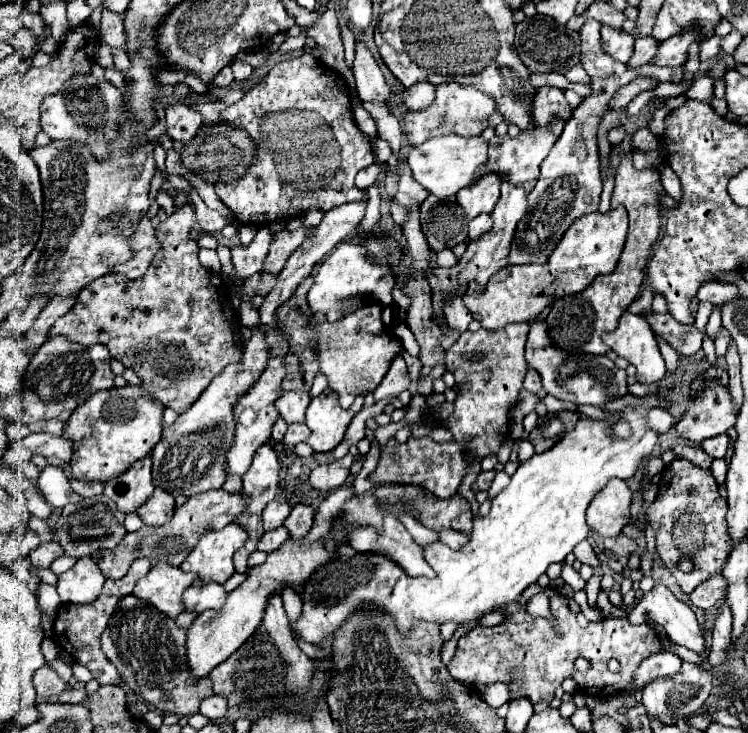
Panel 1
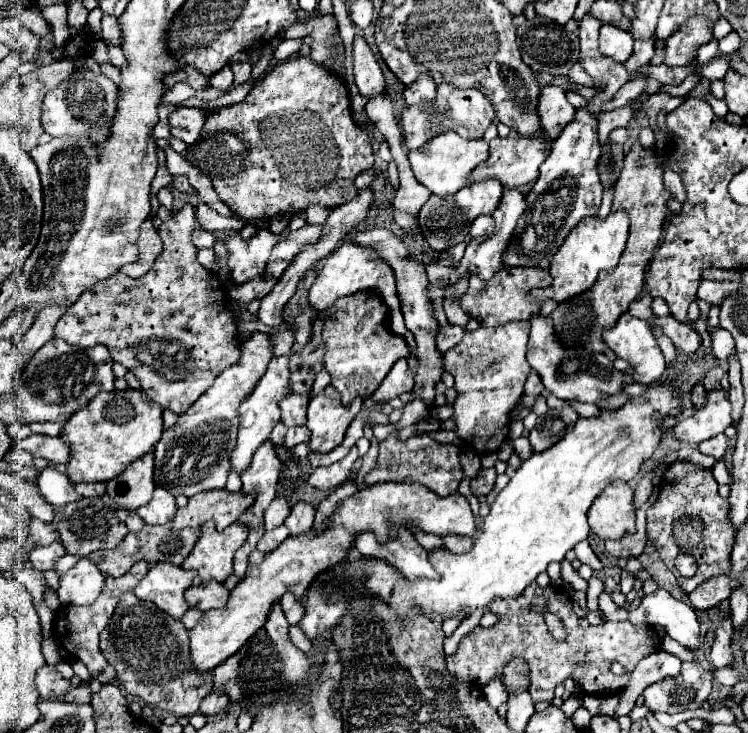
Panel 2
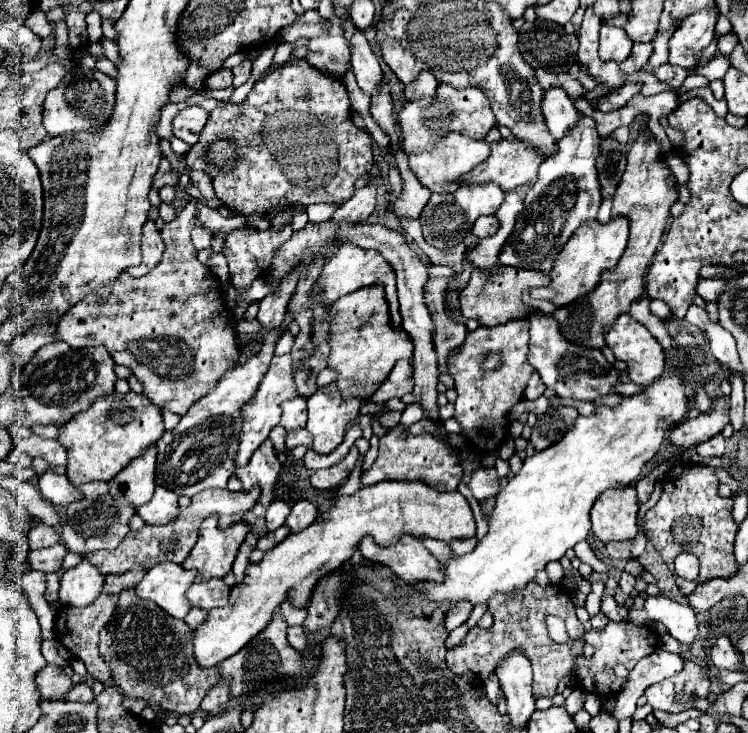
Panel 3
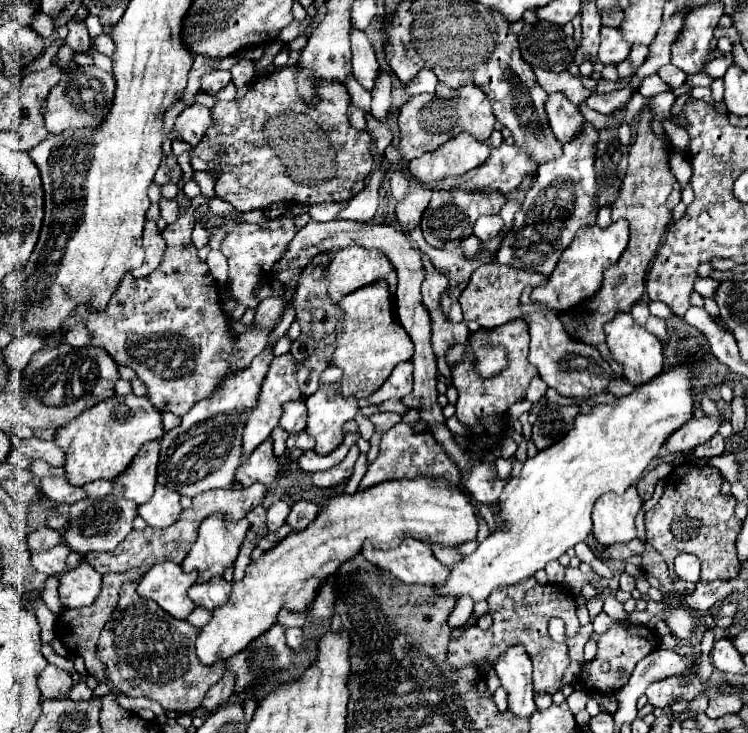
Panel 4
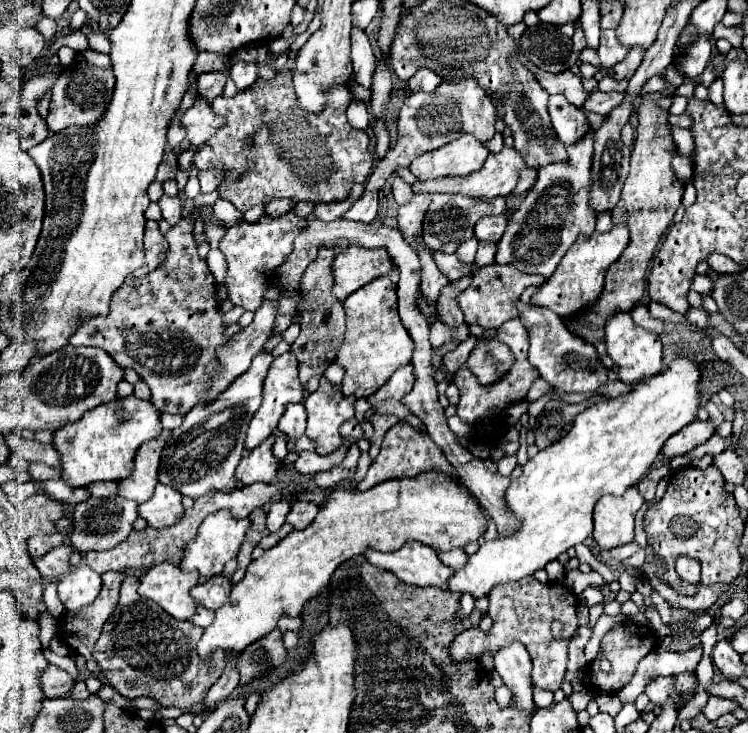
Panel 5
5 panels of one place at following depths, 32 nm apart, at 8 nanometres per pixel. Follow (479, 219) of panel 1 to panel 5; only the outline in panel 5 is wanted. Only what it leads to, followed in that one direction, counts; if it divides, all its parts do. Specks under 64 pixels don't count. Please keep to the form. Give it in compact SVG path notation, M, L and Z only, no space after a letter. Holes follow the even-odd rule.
M500 214L500 216L486 216L484 220L480 220L476 224L476 238L478 240L490 240L490 242L498 242L500 236L504 234L504 228L506 228L508 220L506 220L506 214Z

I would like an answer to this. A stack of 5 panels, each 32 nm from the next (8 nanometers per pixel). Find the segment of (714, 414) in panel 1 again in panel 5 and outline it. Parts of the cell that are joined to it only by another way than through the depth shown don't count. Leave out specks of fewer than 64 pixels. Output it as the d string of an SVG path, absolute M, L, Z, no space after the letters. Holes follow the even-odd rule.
M696 420L696 422L688 424L686 428L682 428L676 436L670 436L662 448L662 454L664 454L664 458L684 456L690 450L694 450L696 446L704 444L704 440L708 440L714 432L716 432L716 428L712 426L710 420L706 420L706 422Z

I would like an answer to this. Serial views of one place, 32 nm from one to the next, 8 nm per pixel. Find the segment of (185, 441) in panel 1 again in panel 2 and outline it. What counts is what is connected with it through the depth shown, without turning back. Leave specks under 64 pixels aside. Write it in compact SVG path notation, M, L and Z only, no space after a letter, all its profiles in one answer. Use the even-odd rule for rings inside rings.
M252 334L242 344L242 356L238 364L226 368L218 378L216 384L188 408L176 422L176 426L166 428L160 442L156 444L156 472L154 482L156 486L168 488L174 496L194 496L198 492L210 488L224 488L226 478L232 470L230 454L236 446L236 434L240 428L238 406L252 394L256 382L264 376L268 362L272 358L274 344L270 334Z

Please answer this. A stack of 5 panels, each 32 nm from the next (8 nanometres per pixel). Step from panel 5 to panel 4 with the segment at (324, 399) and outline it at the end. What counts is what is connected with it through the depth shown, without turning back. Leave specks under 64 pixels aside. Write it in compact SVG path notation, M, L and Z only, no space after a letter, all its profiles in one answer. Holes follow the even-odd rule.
M320 384L320 388L306 398L306 408L306 432L316 440L314 450L318 454L330 454L342 444L342 424L358 412L356 398L344 398L338 384Z

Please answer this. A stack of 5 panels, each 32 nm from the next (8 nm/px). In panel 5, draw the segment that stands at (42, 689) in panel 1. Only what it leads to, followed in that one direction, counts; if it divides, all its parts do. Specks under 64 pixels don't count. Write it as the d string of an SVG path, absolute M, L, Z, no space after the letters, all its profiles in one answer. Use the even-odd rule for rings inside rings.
M48 666L42 676L42 688L46 698L58 698L58 696L70 696L72 690L72 678L68 672L60 670L58 666Z

